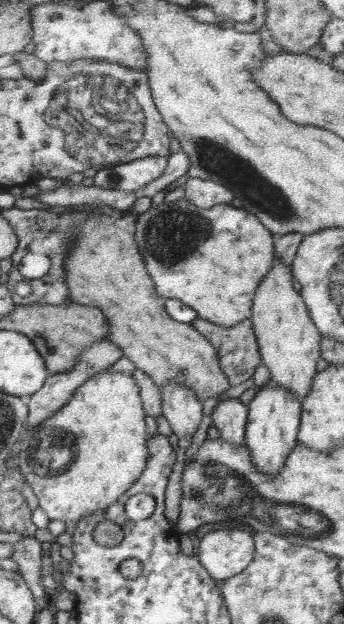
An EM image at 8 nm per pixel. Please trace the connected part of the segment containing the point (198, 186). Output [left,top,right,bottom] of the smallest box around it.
[182,178,233,209]

